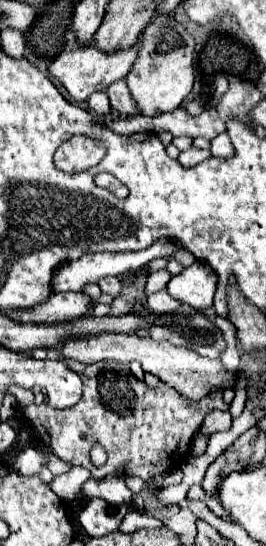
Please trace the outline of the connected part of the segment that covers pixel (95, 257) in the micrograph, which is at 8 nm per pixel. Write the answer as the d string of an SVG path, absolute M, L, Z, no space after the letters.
M162 238L160 242L154 242L150 248L138 250L132 254L84 254L82 258L78 258L74 262L66 262L64 266L60 266L56 270L56 276L52 278L52 290L54 292L80 292L80 290L84 290L86 284L98 284L98 280L102 280L106 276L118 276L118 274L126 274L128 270L140 270L150 260L172 256L176 250L178 250L178 244Z

